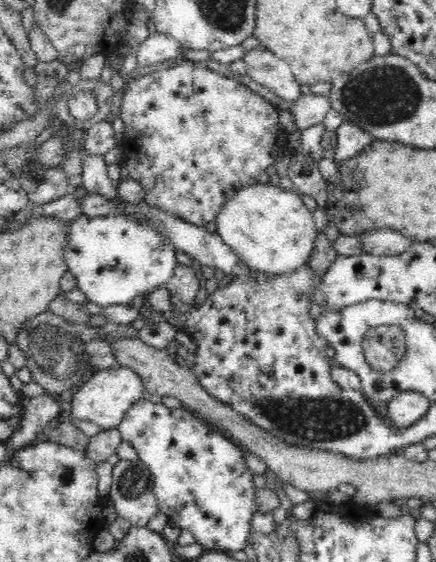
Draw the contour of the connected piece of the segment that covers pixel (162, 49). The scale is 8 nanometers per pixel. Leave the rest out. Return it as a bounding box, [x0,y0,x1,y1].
[136,32,182,67]

